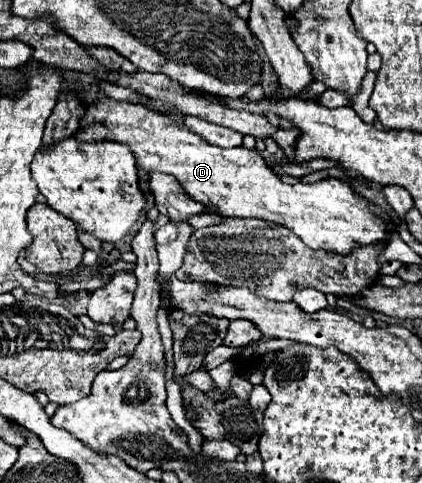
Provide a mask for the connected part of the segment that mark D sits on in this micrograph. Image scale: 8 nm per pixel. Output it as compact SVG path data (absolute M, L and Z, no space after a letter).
M101 99L89 103L89 109L83 111L83 119L79 121L79 131L75 133L75 141L115 141L127 145L133 155L137 157L137 167L147 173L167 173L177 179L181 189L203 203L205 207L221 213L223 217L255 217L265 219L271 223L279 223L291 229L307 247L311 249L325 249L335 253L349 253L355 245L369 245L369 241L385 239L389 241L389 225L383 223L377 215L373 215L367 207L367 201L359 199L351 187L337 179L319 179L317 183L283 183L263 161L257 151L249 151L245 147L223 149L207 143L203 137L191 133L183 123L171 121L167 115L153 113L151 109L135 103L123 103L115 99Z

